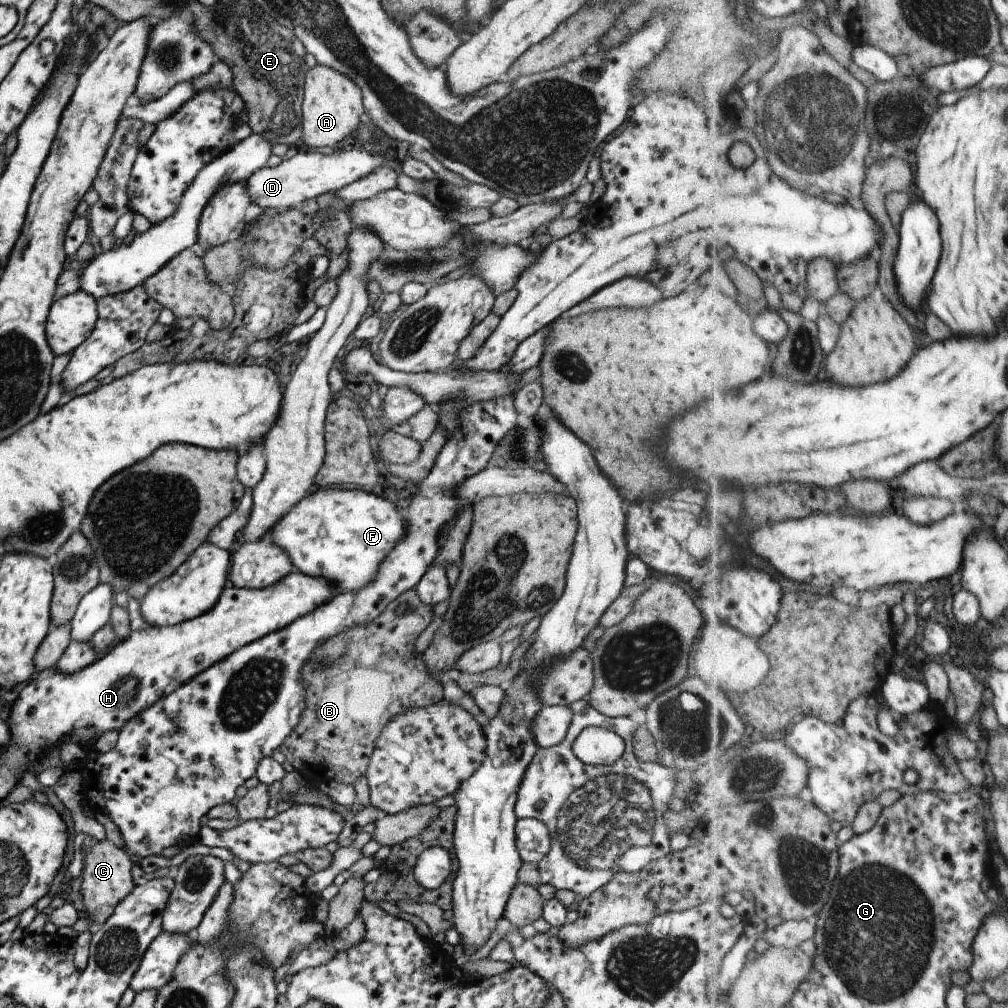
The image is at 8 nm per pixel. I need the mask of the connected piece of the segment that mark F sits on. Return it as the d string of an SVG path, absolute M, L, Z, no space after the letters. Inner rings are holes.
M318 490L306 494L274 524L267 538L288 553L302 574L326 578L340 593L370 584L394 546L404 538L406 520L400 507L363 490Z

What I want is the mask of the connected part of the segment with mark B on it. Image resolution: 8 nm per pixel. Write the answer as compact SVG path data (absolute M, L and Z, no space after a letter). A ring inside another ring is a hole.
M415 589L407 590L400 594L397 600L392 601L386 606L382 614L374 618L372 622L368 622L368 624L364 624L364 626L354 626L354 628L349 628L346 632L340 632L340 634L332 636L332 638L326 638L326 640L322 642L322 646L318 646L312 653L312 656L308 658L308 662L306 662L302 670L302 676L300 676L300 680L302 680L302 684L304 684L306 689L306 708L304 708L304 712L302 712L298 724L294 726L294 730L292 730L290 736L282 742L278 751L280 759L287 759L288 762L292 764L293 770L297 770L301 775L305 775L305 782L308 785L319 787L320 783L325 784L326 782L342 782L344 784L353 785L360 776L366 774L370 756L374 750L374 742L376 742L376 739L382 733L388 720L392 720L392 718L398 716L400 712L412 710L412 702L416 702L416 700L422 696L422 692L426 692L426 704L428 704L428 706L434 704L434 702L444 700L442 693L443 686L438 677L430 676L430 672L428 672L428 668L426 668L426 662L424 662L423 654L417 653L415 647L416 638L418 638L418 636L422 634L422 631L426 630L432 623L432 620L436 618L432 608L432 606L424 604L424 602L420 600L420 596L418 596L418 592L416 592ZM400 604L410 604L410 610L406 612L405 616L398 616L398 614L396 614L396 608L398 608Z

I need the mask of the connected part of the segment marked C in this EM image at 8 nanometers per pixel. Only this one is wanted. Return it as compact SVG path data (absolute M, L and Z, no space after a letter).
M108 840L97 841L90 851L82 853L79 862L82 865L82 900L93 922L92 928L95 929L102 926L110 918L118 902L134 890L135 882L130 873L133 862L124 849Z

